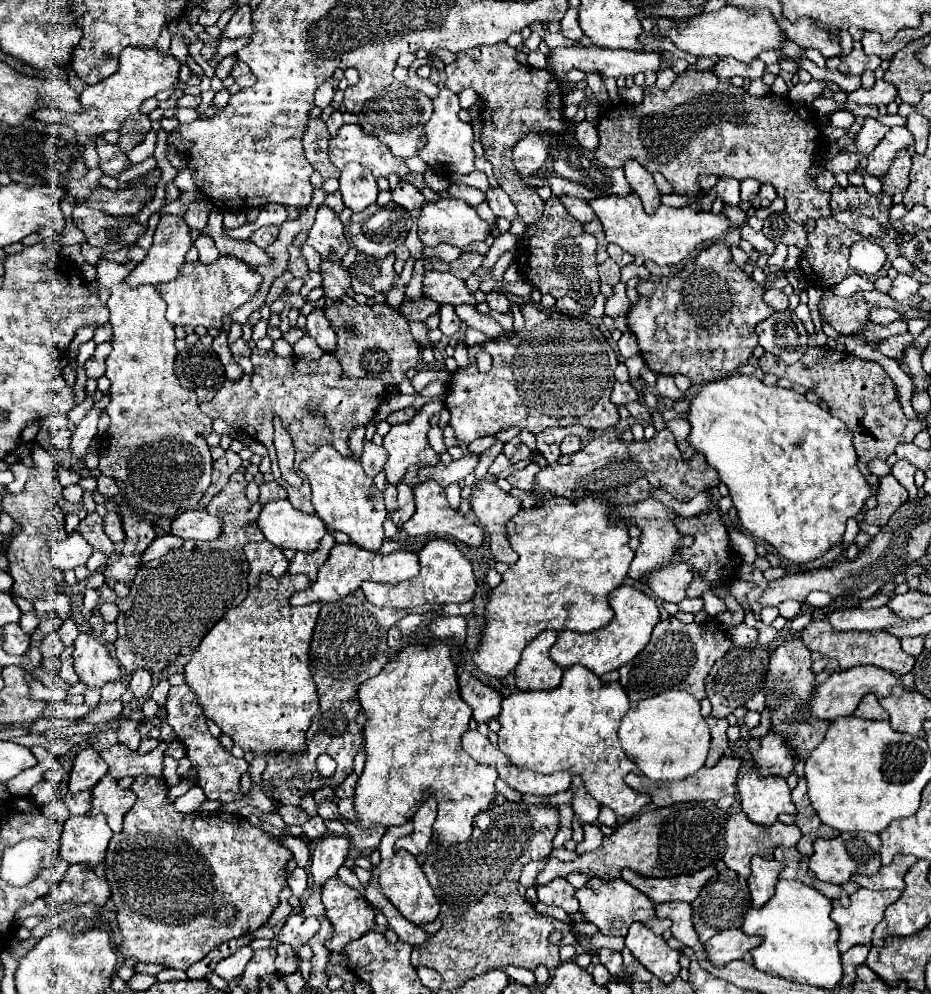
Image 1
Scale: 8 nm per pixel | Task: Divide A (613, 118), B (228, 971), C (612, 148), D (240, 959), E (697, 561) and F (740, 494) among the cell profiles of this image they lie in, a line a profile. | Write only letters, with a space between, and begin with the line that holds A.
A C
B D
E
F

